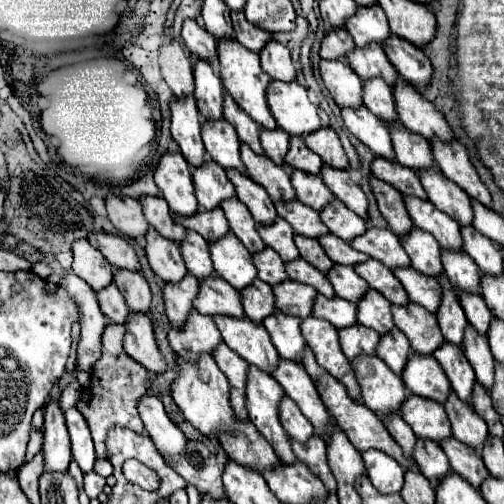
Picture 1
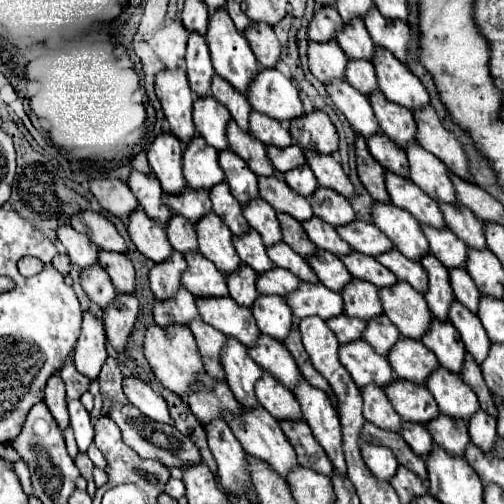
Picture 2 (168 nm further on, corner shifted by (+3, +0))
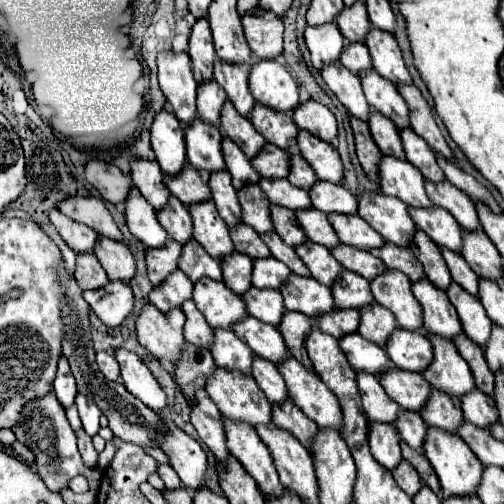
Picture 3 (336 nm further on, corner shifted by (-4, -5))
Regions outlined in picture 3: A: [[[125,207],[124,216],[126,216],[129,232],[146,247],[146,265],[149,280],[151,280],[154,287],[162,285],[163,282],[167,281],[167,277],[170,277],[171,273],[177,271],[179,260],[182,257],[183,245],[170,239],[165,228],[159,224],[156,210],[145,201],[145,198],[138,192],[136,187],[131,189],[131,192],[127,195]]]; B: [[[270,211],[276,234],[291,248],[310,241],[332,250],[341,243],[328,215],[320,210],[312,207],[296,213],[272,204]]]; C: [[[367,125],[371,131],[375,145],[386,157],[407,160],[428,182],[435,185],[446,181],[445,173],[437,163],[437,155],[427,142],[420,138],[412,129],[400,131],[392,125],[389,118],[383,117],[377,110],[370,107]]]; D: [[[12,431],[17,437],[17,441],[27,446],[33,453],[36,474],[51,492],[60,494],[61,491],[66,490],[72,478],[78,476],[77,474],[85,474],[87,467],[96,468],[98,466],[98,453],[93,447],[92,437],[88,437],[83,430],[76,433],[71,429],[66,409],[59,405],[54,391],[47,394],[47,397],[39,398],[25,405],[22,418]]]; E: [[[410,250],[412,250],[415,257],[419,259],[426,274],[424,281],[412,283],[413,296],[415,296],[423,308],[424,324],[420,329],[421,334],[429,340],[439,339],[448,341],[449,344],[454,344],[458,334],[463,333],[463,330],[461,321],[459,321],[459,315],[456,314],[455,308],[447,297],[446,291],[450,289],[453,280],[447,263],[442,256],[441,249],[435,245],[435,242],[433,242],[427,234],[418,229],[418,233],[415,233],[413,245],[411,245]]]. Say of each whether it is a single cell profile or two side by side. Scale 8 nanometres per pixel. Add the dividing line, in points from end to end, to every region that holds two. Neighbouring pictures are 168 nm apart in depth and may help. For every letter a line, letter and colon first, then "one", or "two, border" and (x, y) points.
A: two, border (170, 240), (161, 248), (146, 249)
B: two, border (296, 213), (296, 220), (308, 240)
C: two, border (399, 130), (398, 134), (406, 158)
D: two, border (76, 433), (77, 449), (86, 467)
E: two, border (426, 276), (437, 288), (445, 291)

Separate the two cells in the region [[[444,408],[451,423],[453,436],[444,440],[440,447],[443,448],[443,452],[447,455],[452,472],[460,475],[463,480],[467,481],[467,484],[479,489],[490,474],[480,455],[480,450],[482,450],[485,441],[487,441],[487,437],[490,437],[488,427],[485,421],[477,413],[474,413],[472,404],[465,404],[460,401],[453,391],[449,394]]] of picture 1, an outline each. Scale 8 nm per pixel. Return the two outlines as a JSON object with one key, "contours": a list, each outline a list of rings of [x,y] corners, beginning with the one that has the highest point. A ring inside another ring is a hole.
{"contours":[[[[451,391],[444,408],[451,423],[453,437],[472,451],[480,452],[490,436],[485,421],[474,413],[472,404],[463,403]]],[[[453,436],[444,440],[440,447],[447,455],[452,472],[460,475],[467,484],[479,489],[490,474],[482,461],[480,452],[472,451]]]]}

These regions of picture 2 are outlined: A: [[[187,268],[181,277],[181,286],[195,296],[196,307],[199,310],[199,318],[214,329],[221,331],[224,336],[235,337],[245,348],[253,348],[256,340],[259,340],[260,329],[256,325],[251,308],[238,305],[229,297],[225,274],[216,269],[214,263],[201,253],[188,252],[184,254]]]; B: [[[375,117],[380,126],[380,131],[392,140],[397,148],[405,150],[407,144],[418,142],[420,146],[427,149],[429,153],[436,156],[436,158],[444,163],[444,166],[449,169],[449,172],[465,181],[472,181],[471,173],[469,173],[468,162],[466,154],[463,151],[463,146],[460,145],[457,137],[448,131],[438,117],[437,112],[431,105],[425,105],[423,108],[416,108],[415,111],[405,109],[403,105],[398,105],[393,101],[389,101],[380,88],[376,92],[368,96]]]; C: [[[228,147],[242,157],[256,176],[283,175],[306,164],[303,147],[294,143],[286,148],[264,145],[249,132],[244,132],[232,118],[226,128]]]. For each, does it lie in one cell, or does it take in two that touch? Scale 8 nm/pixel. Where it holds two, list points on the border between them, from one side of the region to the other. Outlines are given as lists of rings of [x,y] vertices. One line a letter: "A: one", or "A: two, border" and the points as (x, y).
A: two, border (228, 296), (211, 296), (195, 298)
B: two, border (414, 111), (412, 114), (415, 122), (415, 141)
C: two, border (267, 146), (265, 149), (267, 158), (278, 174)

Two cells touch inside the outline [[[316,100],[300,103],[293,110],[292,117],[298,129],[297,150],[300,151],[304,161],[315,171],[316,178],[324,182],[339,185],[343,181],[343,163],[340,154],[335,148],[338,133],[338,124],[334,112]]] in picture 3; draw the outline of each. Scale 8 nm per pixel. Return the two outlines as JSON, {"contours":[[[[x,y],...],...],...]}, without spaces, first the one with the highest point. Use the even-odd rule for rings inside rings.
{"contours":[[[[316,100],[300,103],[293,110],[292,117],[298,131],[306,131],[328,144],[335,144],[338,124],[334,112]]],[[[298,131],[297,150],[315,171],[316,178],[339,185],[343,181],[343,163],[335,144],[328,144],[306,131]]]]}

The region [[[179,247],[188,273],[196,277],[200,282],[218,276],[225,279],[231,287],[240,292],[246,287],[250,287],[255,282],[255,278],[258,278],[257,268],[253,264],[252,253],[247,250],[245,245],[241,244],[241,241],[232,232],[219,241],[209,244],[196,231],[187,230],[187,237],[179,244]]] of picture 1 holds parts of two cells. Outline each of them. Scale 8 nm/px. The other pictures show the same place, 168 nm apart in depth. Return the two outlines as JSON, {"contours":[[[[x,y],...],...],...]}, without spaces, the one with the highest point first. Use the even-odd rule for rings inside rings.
{"contours":[[[[187,230],[187,237],[179,244],[188,273],[200,282],[216,276],[209,245],[199,233],[190,230]]],[[[230,232],[209,245],[216,276],[222,277],[238,292],[250,287],[258,278],[252,253]]]]}

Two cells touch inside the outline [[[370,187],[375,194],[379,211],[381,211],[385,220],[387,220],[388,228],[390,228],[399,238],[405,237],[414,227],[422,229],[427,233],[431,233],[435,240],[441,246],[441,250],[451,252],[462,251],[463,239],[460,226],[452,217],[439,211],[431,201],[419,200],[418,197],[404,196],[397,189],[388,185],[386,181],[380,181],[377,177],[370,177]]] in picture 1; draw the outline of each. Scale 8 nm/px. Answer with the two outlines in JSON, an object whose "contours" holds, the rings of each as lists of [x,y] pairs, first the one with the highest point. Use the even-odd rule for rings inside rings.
{"contours":[[[[374,176],[370,177],[370,187],[375,194],[379,211],[387,220],[388,228],[399,238],[409,234],[414,228],[414,223],[407,211],[404,195],[386,181],[380,181]]],[[[404,196],[404,200],[414,227],[431,233],[441,246],[441,250],[462,251],[463,239],[460,226],[452,217],[439,211],[431,201],[419,200],[413,196]]]]}

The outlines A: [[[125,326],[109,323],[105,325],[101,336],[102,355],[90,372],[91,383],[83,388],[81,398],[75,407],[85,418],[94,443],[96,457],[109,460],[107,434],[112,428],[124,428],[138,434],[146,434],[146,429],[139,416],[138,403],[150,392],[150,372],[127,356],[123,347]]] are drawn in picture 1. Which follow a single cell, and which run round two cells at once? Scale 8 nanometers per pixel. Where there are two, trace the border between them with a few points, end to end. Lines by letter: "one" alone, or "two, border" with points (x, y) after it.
A: one

